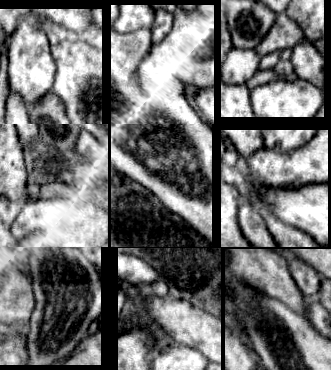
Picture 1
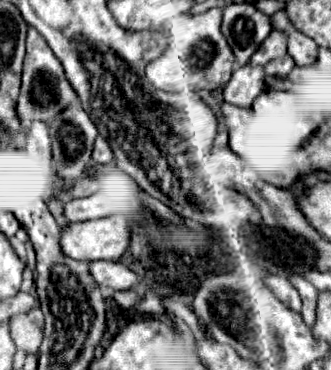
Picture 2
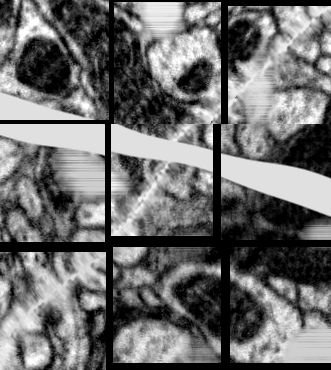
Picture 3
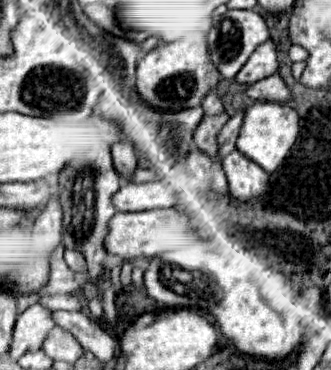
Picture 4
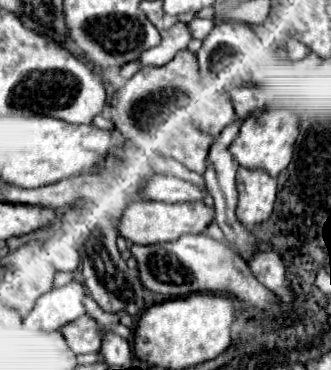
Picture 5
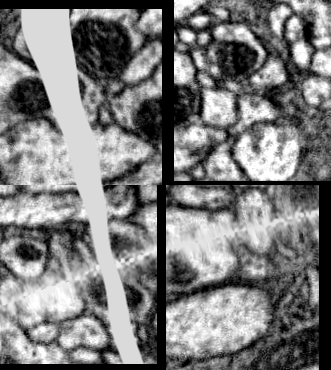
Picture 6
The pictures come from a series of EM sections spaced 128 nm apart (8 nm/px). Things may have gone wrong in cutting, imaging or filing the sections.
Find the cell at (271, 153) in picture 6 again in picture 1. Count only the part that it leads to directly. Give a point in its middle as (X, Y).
(285, 108)

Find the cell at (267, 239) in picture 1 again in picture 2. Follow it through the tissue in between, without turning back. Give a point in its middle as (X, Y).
(238, 209)

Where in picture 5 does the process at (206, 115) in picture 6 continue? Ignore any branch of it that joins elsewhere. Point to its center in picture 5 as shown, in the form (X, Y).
(215, 113)

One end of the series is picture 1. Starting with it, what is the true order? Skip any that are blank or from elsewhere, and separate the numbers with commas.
1, 2, 3, 4, 5, 6

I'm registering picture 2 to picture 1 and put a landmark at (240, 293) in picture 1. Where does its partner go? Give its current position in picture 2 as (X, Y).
(234, 302)

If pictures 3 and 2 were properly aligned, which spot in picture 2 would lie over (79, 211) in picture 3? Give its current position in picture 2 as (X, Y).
(95, 202)

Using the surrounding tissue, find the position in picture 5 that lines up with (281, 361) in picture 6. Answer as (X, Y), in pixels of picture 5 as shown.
(277, 361)

